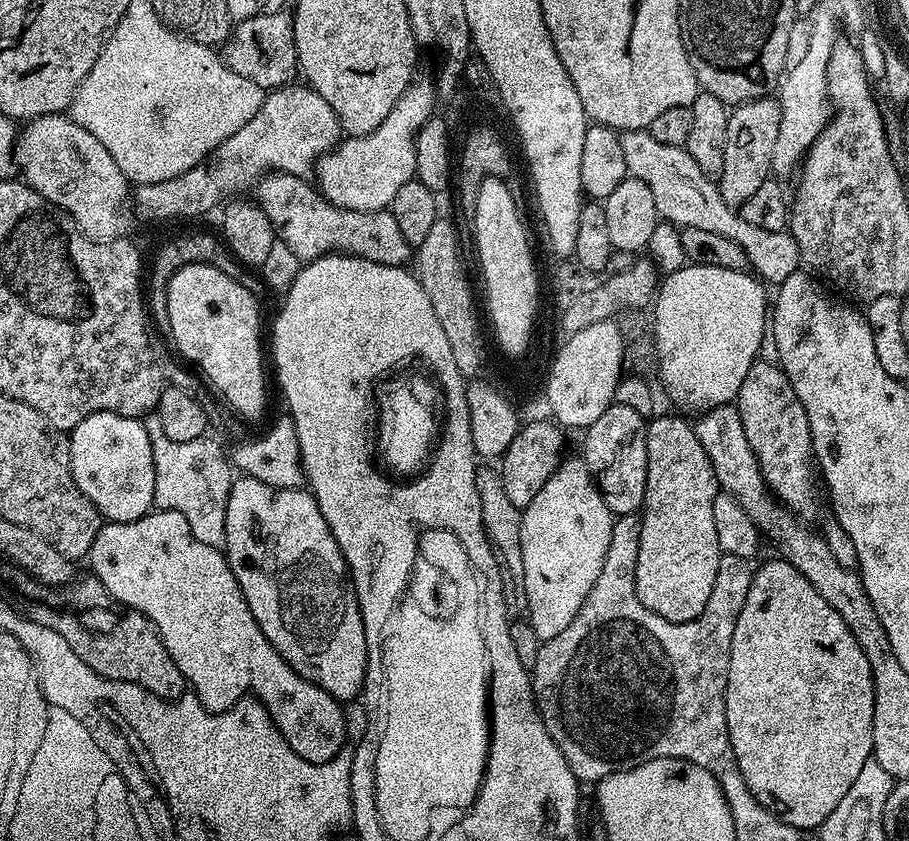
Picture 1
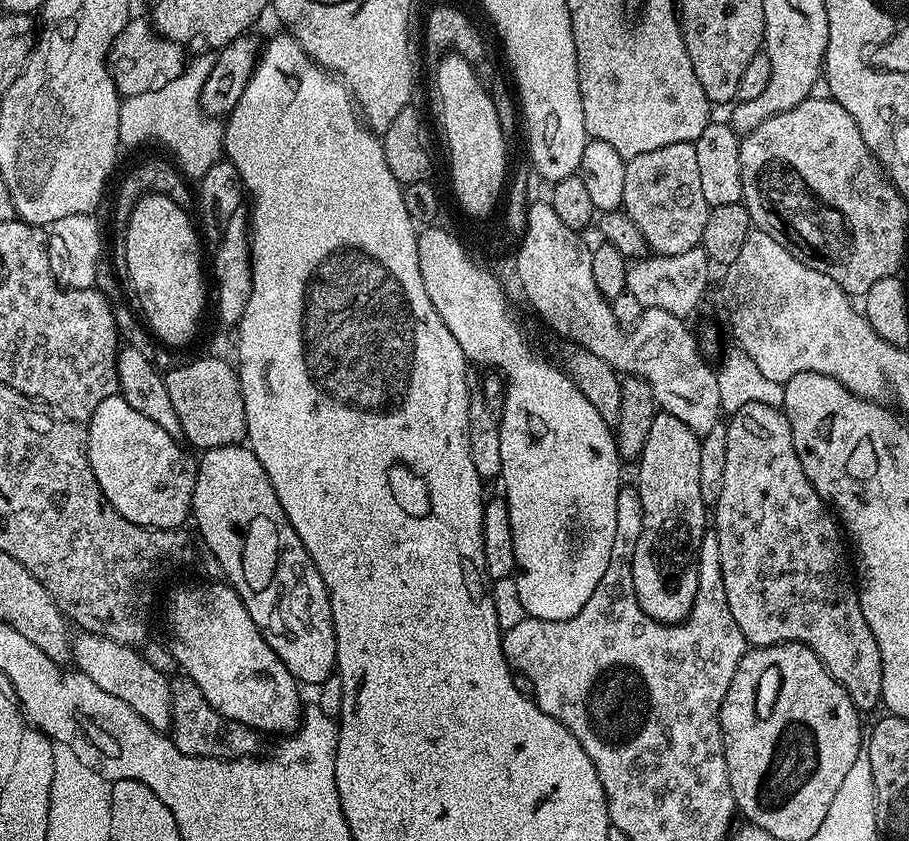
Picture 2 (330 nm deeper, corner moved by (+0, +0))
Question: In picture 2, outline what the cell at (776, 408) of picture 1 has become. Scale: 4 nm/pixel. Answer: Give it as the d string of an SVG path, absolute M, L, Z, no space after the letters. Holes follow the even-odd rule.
M750 402L731 413L727 417L726 423L728 425L726 430L726 470L722 473L722 494L718 494L718 502L714 505L714 531L718 538L722 586L726 586L726 602L730 602L730 614L734 614L734 622L738 622L745 641L757 648L789 642L805 644L807 648L818 654L818 658L830 670L832 677L847 690L854 706L861 714L868 714L876 707L879 709L884 698L882 694L882 654L878 650L878 642L874 638L870 626L866 626L866 618L862 618L860 593L854 583L853 573L852 576L848 573L848 560L844 557L845 541L842 539L841 525L806 478L806 470L802 470L802 462L798 462L798 454L794 450L794 438L790 434L790 422L787 416L777 405Z

